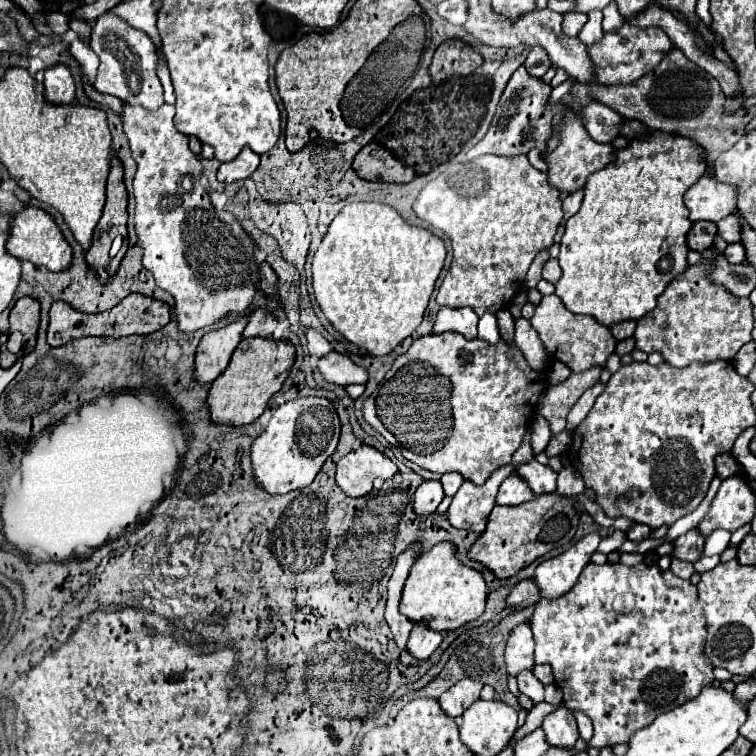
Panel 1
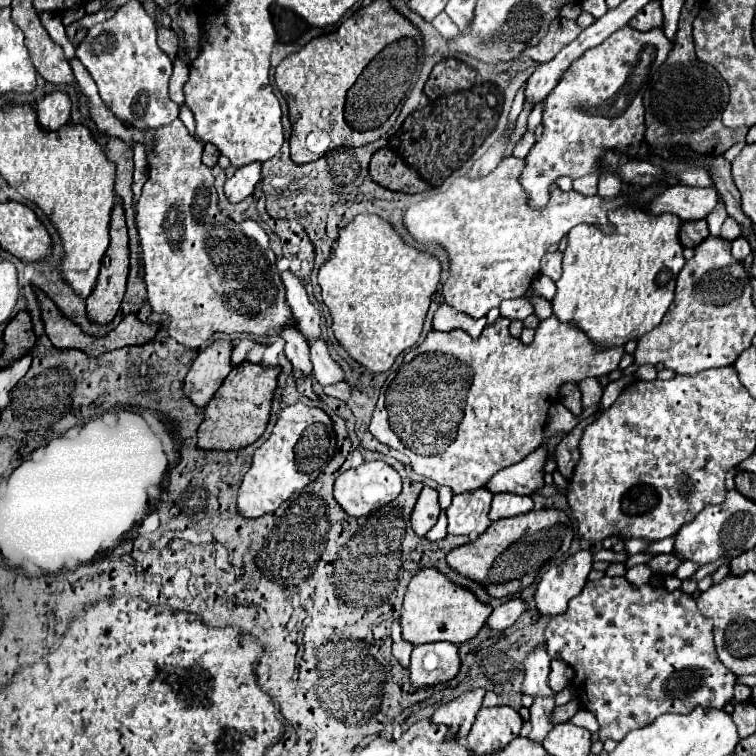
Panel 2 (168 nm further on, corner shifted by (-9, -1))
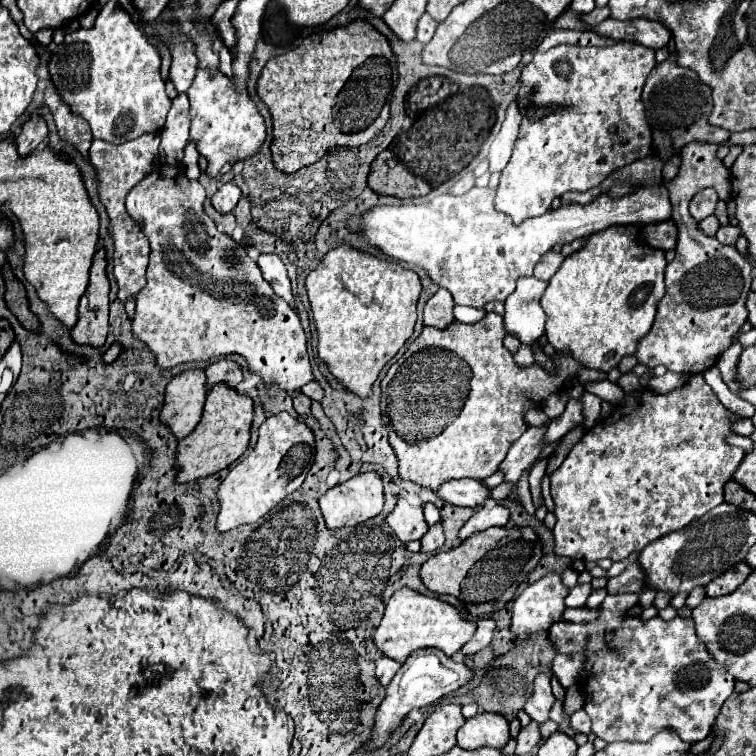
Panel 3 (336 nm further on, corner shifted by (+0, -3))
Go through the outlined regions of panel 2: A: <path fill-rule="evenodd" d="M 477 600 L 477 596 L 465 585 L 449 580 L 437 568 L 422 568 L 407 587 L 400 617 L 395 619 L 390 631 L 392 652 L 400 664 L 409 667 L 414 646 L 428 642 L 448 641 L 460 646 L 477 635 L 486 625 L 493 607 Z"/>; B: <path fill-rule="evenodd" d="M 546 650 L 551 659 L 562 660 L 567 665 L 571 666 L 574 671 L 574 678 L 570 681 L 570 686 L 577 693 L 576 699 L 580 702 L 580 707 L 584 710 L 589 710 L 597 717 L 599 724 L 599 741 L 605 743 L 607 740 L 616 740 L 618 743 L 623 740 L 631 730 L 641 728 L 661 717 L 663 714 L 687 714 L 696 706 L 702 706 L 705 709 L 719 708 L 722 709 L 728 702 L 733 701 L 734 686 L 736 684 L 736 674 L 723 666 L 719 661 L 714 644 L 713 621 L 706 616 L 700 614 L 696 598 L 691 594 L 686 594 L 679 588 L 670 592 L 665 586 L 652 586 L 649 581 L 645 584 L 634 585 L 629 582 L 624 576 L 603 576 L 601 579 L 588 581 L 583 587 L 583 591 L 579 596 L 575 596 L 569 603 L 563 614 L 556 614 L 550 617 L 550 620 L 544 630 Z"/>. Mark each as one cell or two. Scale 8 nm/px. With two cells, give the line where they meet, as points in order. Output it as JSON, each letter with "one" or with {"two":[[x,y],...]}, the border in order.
{"A":{"two":[[399,618],[401,635],[413,646]]},"B":"one"}

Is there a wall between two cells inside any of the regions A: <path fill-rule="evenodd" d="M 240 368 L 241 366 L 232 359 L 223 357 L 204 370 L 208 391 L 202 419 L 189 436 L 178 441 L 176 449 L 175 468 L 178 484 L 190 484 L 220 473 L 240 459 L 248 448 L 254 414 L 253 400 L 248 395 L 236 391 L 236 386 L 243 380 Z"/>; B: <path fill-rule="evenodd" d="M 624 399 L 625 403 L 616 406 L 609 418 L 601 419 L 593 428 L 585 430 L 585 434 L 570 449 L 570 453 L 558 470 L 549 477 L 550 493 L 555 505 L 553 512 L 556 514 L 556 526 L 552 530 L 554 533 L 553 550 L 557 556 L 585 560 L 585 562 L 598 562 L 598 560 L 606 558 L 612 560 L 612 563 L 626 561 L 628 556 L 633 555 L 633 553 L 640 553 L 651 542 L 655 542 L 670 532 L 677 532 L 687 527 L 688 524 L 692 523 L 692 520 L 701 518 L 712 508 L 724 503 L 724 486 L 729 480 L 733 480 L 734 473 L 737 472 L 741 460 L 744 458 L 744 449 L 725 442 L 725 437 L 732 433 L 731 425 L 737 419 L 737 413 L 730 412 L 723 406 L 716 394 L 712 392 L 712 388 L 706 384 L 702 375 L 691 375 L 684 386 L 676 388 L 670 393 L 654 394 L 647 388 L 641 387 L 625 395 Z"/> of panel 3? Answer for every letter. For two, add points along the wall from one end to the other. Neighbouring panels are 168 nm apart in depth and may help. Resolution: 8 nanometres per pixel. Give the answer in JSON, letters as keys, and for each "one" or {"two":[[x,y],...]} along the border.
{"A":{"two":[[235,389],[229,388],[220,382],[208,390]]},"B":"one"}

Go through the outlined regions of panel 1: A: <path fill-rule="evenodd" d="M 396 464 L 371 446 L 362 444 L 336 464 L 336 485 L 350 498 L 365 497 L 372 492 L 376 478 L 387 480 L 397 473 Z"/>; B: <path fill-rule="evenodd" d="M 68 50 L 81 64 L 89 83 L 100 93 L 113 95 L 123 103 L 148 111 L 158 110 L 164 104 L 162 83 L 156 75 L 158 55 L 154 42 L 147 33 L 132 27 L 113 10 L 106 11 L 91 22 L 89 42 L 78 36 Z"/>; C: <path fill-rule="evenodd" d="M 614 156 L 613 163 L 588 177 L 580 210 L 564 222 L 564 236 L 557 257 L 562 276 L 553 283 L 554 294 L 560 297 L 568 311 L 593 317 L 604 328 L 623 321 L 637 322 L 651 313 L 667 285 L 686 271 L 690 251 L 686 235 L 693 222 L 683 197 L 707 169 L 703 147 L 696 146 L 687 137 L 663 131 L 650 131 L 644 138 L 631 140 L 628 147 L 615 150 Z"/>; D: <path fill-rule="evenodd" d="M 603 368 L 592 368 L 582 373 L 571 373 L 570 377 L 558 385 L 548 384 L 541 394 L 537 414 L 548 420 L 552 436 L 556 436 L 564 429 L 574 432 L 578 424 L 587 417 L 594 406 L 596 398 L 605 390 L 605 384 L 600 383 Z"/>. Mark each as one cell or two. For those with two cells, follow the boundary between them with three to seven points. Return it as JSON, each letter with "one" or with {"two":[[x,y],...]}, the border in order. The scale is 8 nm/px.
{"A":"one","B":{"two":[[87,42],[86,44],[98,59],[93,83]]},"C":"one","D":{"two":[[599,383],[593,384],[569,409],[566,415],[565,428]]}}

